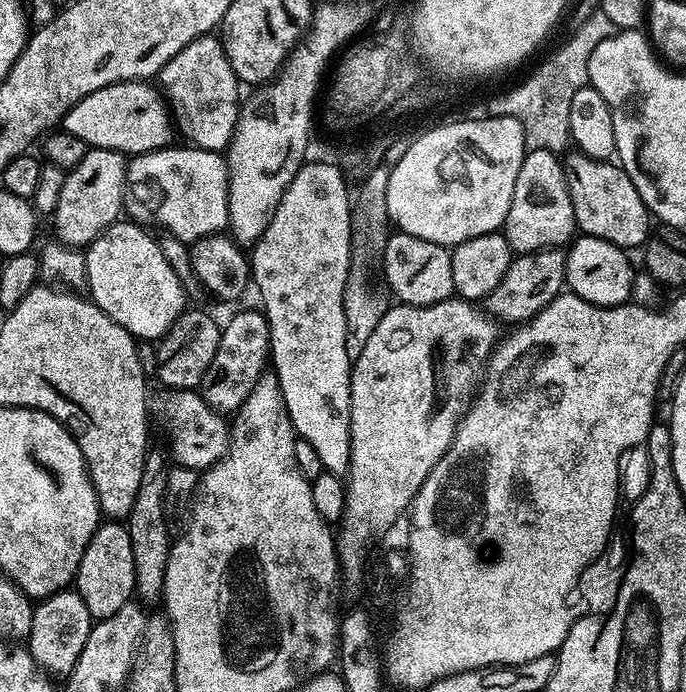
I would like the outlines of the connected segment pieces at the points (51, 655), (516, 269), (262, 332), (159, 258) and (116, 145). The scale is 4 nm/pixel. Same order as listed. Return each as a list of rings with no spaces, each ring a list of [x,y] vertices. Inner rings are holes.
[[[75,590],[55,592],[52,596],[43,597],[33,607],[32,613],[34,622],[26,638],[28,653],[45,672],[68,674],[78,662],[78,656],[86,645],[86,640],[94,625],[90,610],[86,610],[86,602],[82,602],[82,598]]]
[[[563,247],[543,248],[537,252],[521,252],[513,255],[512,264],[506,270],[502,282],[486,297],[486,308],[499,321],[509,320],[519,326],[525,320],[534,319],[555,297],[565,291],[566,252]]]
[[[248,308],[234,313],[228,321],[223,321],[214,362],[210,362],[204,375],[204,401],[221,414],[235,413],[250,398],[250,390],[254,390],[258,378],[264,375],[269,360],[268,319],[263,311]]]
[[[124,223],[111,224],[98,239],[87,245],[84,258],[88,271],[86,292],[92,303],[137,341],[159,342],[185,311],[186,293],[178,274],[170,270],[170,262],[166,262],[166,254],[162,254],[159,239],[139,223]]]
[[[127,80],[86,94],[86,98],[79,100],[64,115],[62,128],[93,148],[109,148],[134,157],[169,147],[172,132],[174,136],[169,112],[161,93],[151,83]]]

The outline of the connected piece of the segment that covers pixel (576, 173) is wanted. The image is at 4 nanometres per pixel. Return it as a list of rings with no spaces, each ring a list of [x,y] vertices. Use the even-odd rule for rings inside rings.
[[[576,154],[566,171],[576,226],[583,235],[602,238],[625,250],[639,249],[648,243],[648,207],[642,202],[638,190],[634,190],[634,182],[630,182],[619,163],[592,160],[589,156]]]

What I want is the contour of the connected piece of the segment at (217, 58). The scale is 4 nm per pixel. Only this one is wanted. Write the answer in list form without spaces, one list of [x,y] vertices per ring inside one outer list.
[[[215,35],[200,36],[187,44],[158,73],[158,88],[174,113],[174,124],[189,145],[223,153],[236,129],[241,101],[236,95],[242,90],[234,70],[224,53],[223,43]]]

